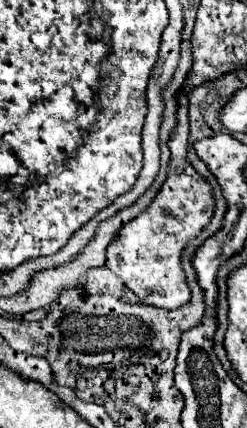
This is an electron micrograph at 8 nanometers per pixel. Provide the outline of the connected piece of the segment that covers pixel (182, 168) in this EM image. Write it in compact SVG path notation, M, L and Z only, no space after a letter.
M186 96L186 100L180 104L180 110L178 110L178 124L176 124L174 132L170 134L170 142L168 142L172 158L170 158L168 178L164 182L164 186L160 188L160 192L154 198L154 202L150 204L150 208L144 210L132 222L128 222L120 230L120 236L108 246L108 252L106 252L110 270L122 278L122 282L140 298L140 302L144 302L148 306L168 308L168 310L182 308L190 300L190 288L186 284L186 276L184 276L184 268L182 268L182 254L184 254L186 244L190 240L194 240L210 224L214 208L216 208L216 200L214 200L210 182L204 176L200 176L186 158L186 152L190 146L188 132L190 132L190 122L188 122L188 96Z

